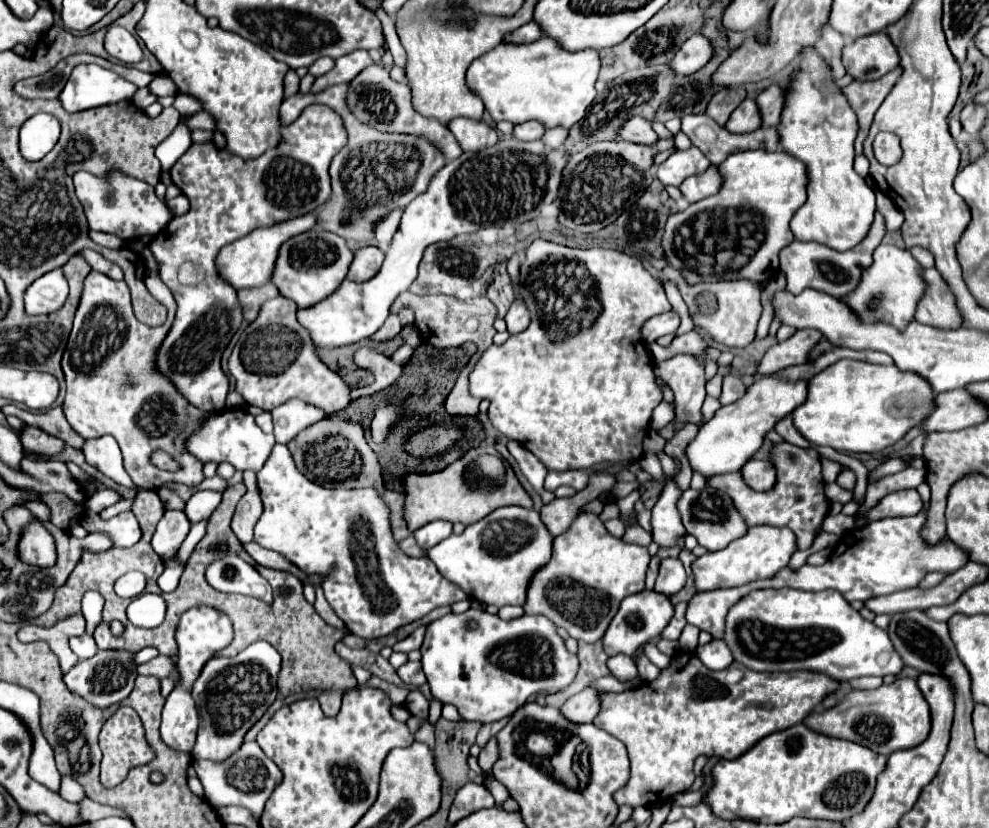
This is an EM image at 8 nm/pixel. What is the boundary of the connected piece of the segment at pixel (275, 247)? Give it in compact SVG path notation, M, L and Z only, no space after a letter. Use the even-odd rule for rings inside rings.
M321 207L309 215L303 217L295 217L295 219L287 219L283 223L275 223L271 227L259 227L255 231L251 231L249 235L245 235L243 239L237 239L235 243L223 247L223 251L217 257L217 269L221 271L221 277L225 277L229 283L233 283L233 287L243 289L243 287L259 287L265 285L275 269L275 261L279 255L279 249L285 241L289 241L291 237L305 233L309 229L313 229L317 225L317 213L321 211Z

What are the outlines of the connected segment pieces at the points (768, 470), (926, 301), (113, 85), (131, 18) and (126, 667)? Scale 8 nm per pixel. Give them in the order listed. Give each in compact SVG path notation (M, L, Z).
M749 459L749 463L745 463L745 469L741 471L745 483L755 491L769 491L777 483L777 471L769 461Z
M932 267L925 268L925 281L929 283L929 291L925 291L915 319L937 329L959 329L963 325L963 317L945 279Z
M93 63L79 64L73 69L59 99L65 111L75 113L131 99L135 91L137 87L133 87L133 83L117 77L109 69Z
M139 1L123 19L117 21L117 25L123 25L125 29L131 29L131 33L135 35L135 27L139 23L139 19L143 17L143 13L145 13L145 1Z
M107 649L107 651L97 651L93 657L73 665L63 679L71 691L77 691L81 697L89 699L97 707L107 707L111 703L123 701L131 693L135 677L137 677L137 665L133 661L133 653Z

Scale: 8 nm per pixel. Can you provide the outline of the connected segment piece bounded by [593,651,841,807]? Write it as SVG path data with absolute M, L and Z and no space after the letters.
M679 651L671 659L671 667L661 671L659 679L655 679L653 683L645 683L639 689L629 689L623 693L605 693L605 703L601 703L601 715L597 715L593 723L625 743L631 759L631 777L613 795L619 805L631 805L629 801L637 801L631 807L651 807L657 801L669 801L675 793L687 791L695 781L693 763L699 755L737 759L763 737L801 723L815 709L815 705L819 705L827 695L841 689L841 681L835 681L829 675L815 671L757 673L743 667L741 663L733 663L733 667L741 669L743 677L737 683L727 683L727 669L711 671L699 661L695 653Z

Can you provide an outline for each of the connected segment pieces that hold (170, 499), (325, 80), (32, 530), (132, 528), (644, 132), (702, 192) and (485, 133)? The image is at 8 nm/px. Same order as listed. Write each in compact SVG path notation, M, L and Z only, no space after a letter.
M161 487L161 489L157 491L157 495L159 495L161 503L165 505L165 509L173 509L173 511L183 511L183 509L185 509L185 501L183 501L173 489Z
M353 51L349 55L343 55L341 59L335 61L333 71L317 77L311 88L312 92L321 93L331 85L339 85L339 83L351 83L365 67L373 65L373 59L369 57L367 51Z
M31 523L19 541L21 559L25 563L37 563L37 567L51 567L55 561L55 543L49 531L41 523Z
M131 511L119 513L117 517L103 521L99 517L85 517L81 523L89 533L93 531L109 531L115 547L131 547L141 539L141 527Z
M639 115L627 119L619 127L619 139L633 141L633 143L645 143L645 145L655 145L657 133L651 129L651 123Z
M711 165L703 173L685 179L685 183L679 189L683 191L683 195L689 203L695 203L695 201L715 195L721 189L721 185L723 185L723 177L719 173L719 167Z
M455 117L449 121L449 131L453 131L463 151L481 151L497 143L497 131L483 119L475 121L469 117Z

